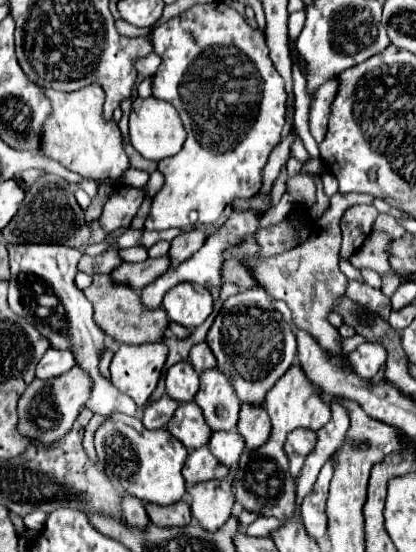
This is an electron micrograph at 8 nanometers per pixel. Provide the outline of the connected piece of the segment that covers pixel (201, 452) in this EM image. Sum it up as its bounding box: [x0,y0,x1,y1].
[183,446,229,486]

